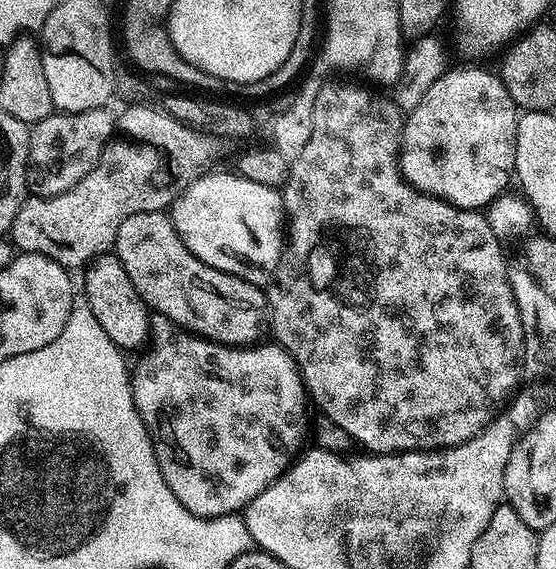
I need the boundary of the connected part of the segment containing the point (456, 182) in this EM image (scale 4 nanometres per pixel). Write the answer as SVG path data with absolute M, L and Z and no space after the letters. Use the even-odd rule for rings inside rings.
M461 67L457 71L448 70L421 97L421 102L412 111L406 112L403 121L403 139L399 142L399 174L411 186L427 195L435 195L454 207L472 209L486 208L498 195L508 190L507 182L512 182L515 138L520 112L513 97L505 89L502 78L481 67Z

